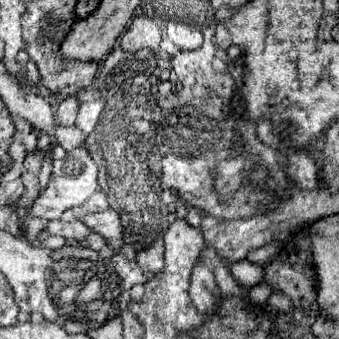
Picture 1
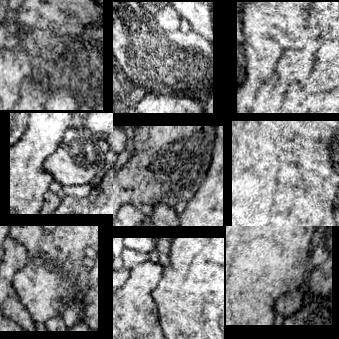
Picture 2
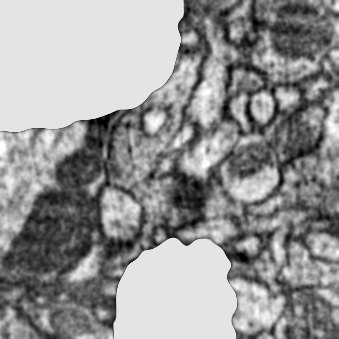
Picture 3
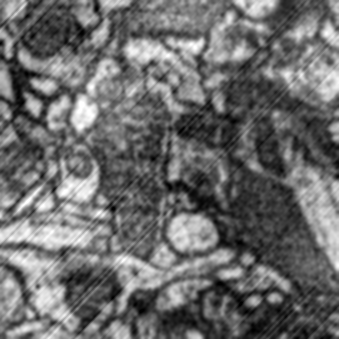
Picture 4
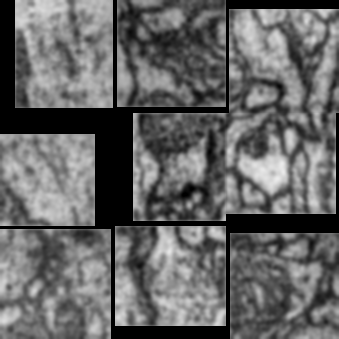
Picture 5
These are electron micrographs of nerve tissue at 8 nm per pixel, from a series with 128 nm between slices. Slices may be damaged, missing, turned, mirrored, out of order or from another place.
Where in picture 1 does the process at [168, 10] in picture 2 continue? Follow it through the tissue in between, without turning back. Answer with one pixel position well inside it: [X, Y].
[185, 36]

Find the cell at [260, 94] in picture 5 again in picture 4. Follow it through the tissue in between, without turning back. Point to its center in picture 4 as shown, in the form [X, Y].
[38, 17]

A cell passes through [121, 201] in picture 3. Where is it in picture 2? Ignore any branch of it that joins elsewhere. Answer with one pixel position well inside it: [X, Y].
[126, 322]

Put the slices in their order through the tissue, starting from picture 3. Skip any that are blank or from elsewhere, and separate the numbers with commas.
3, 4, 1, 5, 2

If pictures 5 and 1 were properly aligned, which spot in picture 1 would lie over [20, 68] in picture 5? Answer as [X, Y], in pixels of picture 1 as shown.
[332, 68]

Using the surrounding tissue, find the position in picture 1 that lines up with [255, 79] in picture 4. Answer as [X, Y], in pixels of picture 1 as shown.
[253, 81]

